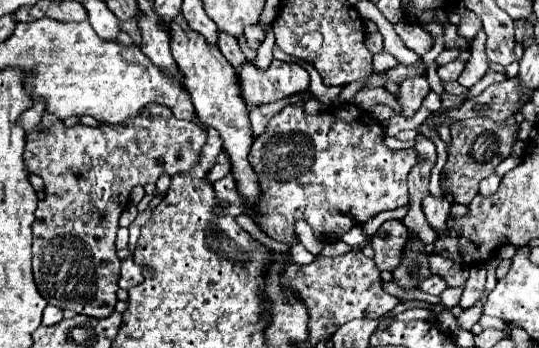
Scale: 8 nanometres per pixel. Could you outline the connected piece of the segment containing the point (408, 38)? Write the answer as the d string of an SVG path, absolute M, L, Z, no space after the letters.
M408 17L398 21L394 25L394 29L400 35L400 39L404 41L404 45L408 45L408 49L412 49L418 55L424 55L432 47L432 37L416 21L412 21Z

